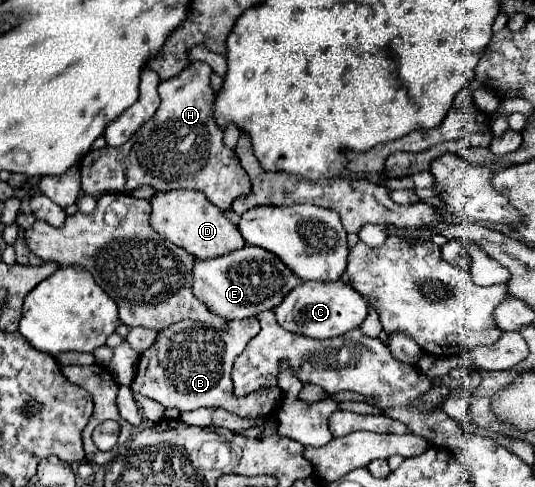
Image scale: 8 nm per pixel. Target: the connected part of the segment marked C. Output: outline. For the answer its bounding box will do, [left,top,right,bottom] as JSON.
[275,281,369,339]

